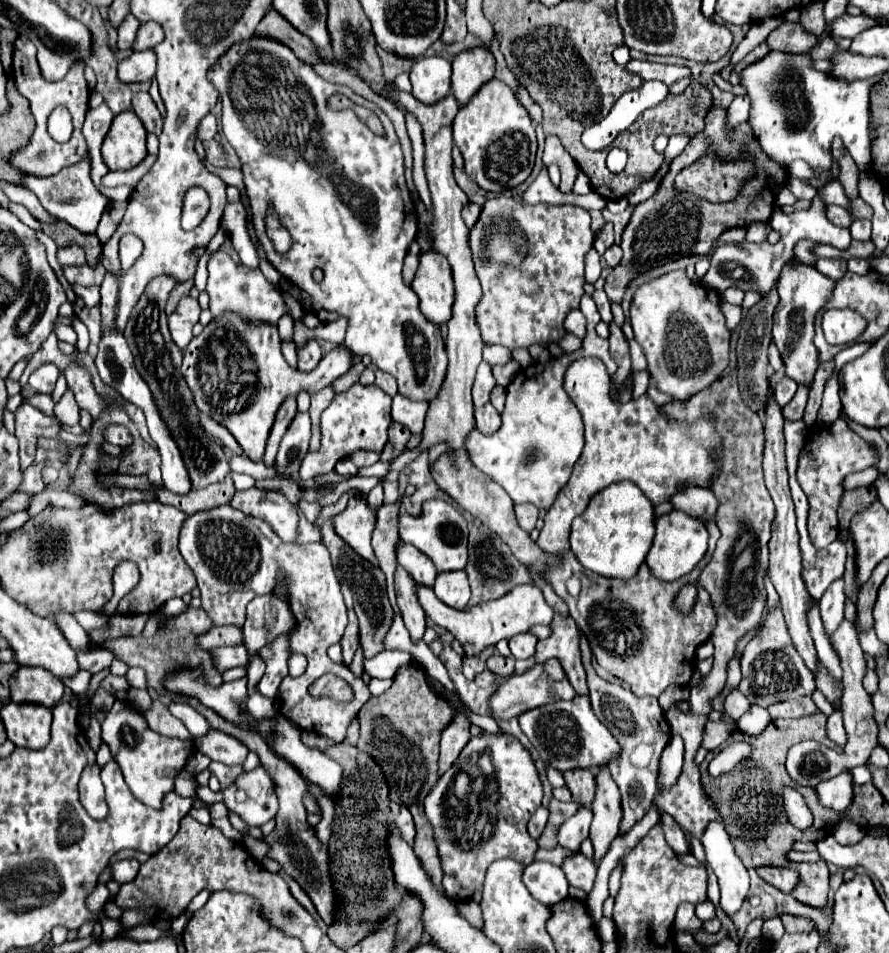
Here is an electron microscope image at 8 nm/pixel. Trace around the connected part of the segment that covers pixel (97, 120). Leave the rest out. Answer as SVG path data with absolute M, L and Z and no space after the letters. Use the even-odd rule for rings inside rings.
M103 103L99 105L97 109L91 109L85 117L85 125L83 125L83 135L87 139L87 147L89 147L89 155L91 155L91 161L93 161L93 171L91 171L91 177L93 177L93 183L99 185L101 177L109 171L101 159L101 153L99 153L99 147L101 147L101 141L103 137L107 135L109 131L109 125L113 121L113 113L111 109Z

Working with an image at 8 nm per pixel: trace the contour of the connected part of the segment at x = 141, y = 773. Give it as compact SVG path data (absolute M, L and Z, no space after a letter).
M115 701L113 709L103 721L103 741L109 745L113 759L119 763L121 773L131 793L149 807L159 809L165 793L173 791L173 777L185 765L185 759L193 753L193 743L163 737L147 727L141 713L131 713L125 705Z

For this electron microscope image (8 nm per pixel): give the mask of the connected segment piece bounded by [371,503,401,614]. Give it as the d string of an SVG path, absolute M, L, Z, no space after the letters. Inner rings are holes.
M399 503L383 505L377 511L377 523L375 523L371 545L373 545L375 557L379 561L379 569L383 569L383 573L387 577L387 596L391 601L391 606L395 612L401 614L397 607L397 595L394 586L397 561L395 561L395 553L393 553L393 543L399 539L399 535L397 535L397 515L399 515Z

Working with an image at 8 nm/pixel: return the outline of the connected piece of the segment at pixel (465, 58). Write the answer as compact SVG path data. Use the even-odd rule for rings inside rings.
M483 47L463 51L453 59L451 87L459 105L465 105L487 81L493 79L495 59Z

